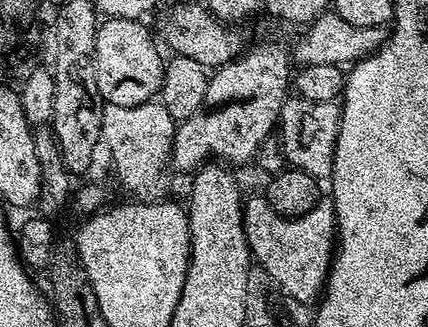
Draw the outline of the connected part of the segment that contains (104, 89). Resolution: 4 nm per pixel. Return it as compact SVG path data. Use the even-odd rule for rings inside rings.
M104 18L95 29L95 44L91 60L97 93L108 103L137 106L154 100L163 84L164 56L159 56L160 44L151 40L149 32L138 19Z

